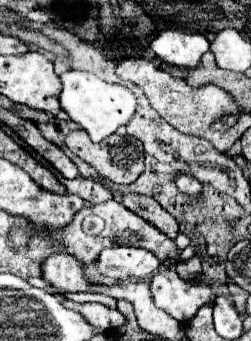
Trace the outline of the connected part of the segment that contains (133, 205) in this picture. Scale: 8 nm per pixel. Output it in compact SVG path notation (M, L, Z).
M127 194L123 196L123 206L131 212L139 214L143 220L159 228L163 234L167 234L171 240L177 236L177 222L175 218L161 208L161 204L149 196L143 194Z

